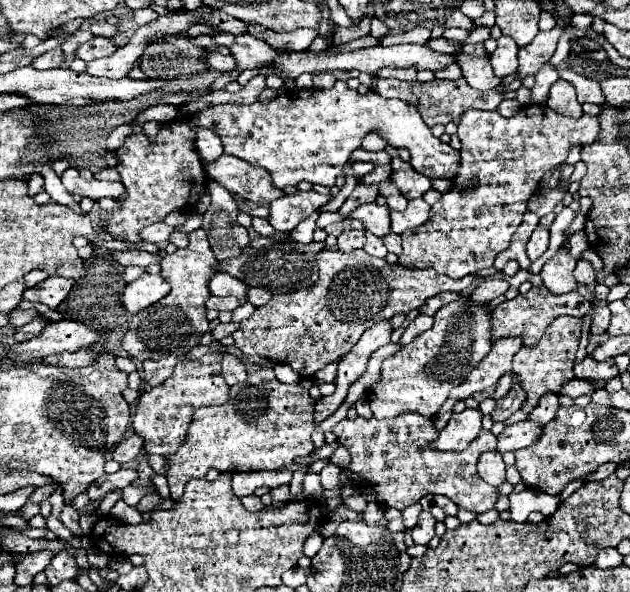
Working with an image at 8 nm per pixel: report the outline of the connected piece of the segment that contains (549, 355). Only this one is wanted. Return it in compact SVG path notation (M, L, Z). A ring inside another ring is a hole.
M557 317L541 337L541 341L535 347L521 347L521 351L513 357L513 373L519 377L525 393L527 403L523 407L525 413L531 413L537 405L537 399L545 393L557 393L565 381L573 379L573 361L575 353L579 349L579 333L581 333L583 321L579 317Z

